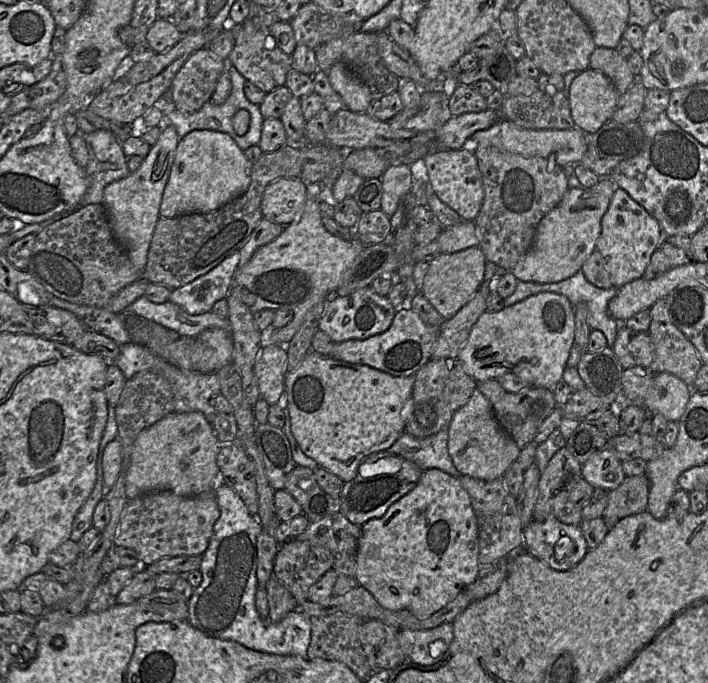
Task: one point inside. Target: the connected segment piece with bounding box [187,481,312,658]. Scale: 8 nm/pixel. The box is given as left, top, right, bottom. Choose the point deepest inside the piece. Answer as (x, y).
(223, 606)

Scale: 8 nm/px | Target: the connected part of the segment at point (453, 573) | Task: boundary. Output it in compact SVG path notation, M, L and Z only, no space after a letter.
M440 469L424 470L416 486L382 517L361 525L355 578L386 609L408 610L418 619L426 619L471 584L479 569L478 526L470 497L459 479Z

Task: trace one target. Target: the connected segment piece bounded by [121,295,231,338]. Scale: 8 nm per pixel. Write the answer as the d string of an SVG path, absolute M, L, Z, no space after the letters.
M145 295L135 300L121 313L133 313L174 330L182 336L196 338L208 328L221 328L231 335L231 323L228 317L220 317L212 312L191 315L175 303L170 301L153 303Z

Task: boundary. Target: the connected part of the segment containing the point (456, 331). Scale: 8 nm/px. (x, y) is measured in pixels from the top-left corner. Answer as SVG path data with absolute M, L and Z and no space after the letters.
M484 280L473 298L439 329L439 336L432 359L457 358L467 342L471 329L487 311L490 286Z

